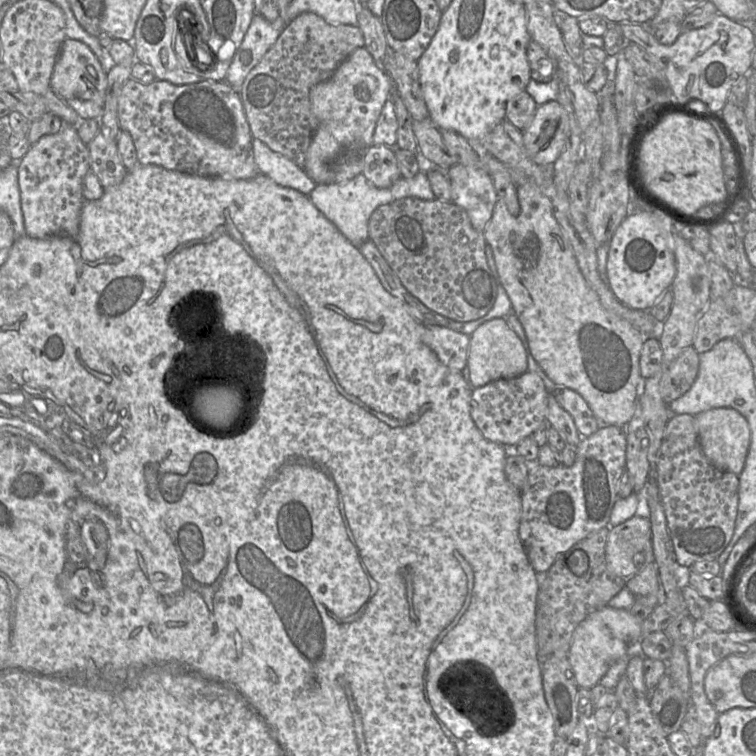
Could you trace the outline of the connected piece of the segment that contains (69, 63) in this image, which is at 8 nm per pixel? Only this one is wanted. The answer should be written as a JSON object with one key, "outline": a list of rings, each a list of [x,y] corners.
{"outline":[[[65,38],[53,68],[50,88],[65,100],[91,100],[103,107],[107,89],[107,73],[91,49],[83,42]]]}

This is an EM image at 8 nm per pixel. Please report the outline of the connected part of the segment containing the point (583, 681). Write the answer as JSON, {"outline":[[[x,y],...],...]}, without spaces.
{"outline":[[[607,605],[589,614],[574,630],[568,650],[568,660],[578,687],[591,689],[599,684],[613,662],[640,654],[639,642],[642,637],[642,619],[628,610]]]}

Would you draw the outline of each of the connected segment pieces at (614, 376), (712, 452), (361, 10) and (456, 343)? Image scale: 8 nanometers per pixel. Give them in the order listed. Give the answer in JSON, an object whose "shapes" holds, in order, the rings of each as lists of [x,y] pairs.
{"shapes":[[[[533,182],[517,187],[520,213],[513,216],[505,202],[498,199],[484,234],[492,249],[497,282],[506,290],[513,312],[519,319],[530,353],[547,377],[557,386],[578,392],[600,423],[625,428],[638,404],[639,359],[646,338],[624,319],[607,311],[595,291],[587,284],[569,240],[558,224],[551,200]]],[[[713,408],[695,416],[698,440],[708,461],[721,471],[739,475],[745,465],[751,432],[744,416],[733,408]]],[[[358,4],[358,24],[364,36],[364,48],[375,62],[382,66],[388,52],[388,44],[380,17],[372,14],[365,5]]],[[[424,325],[422,340],[451,370],[466,368],[470,336],[443,326]]]]}

